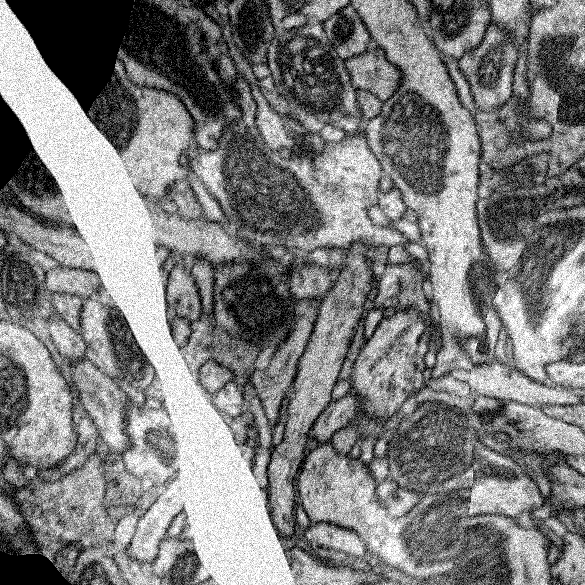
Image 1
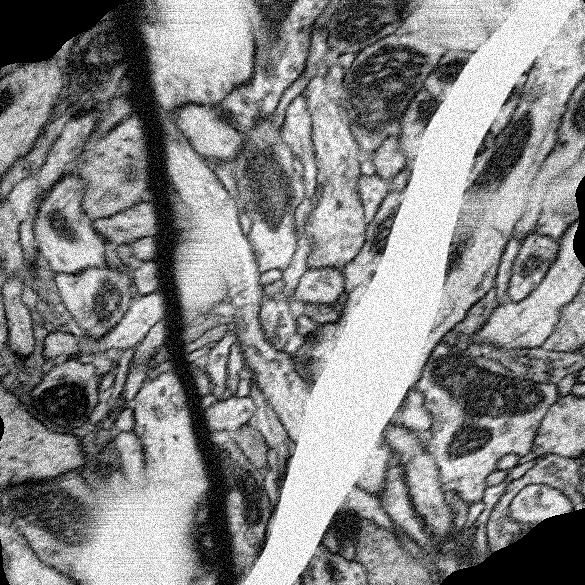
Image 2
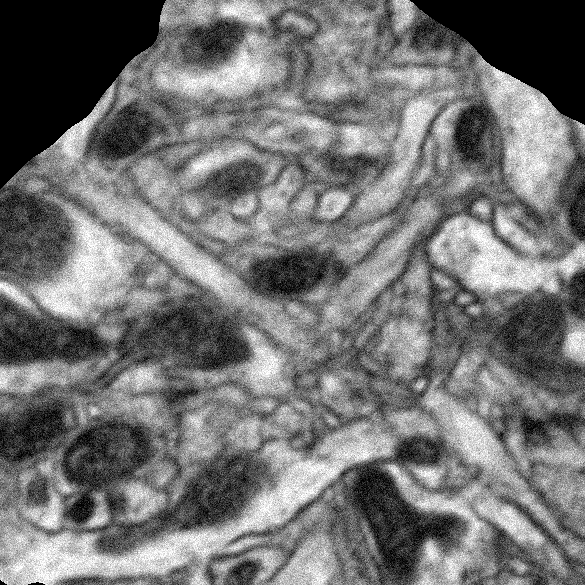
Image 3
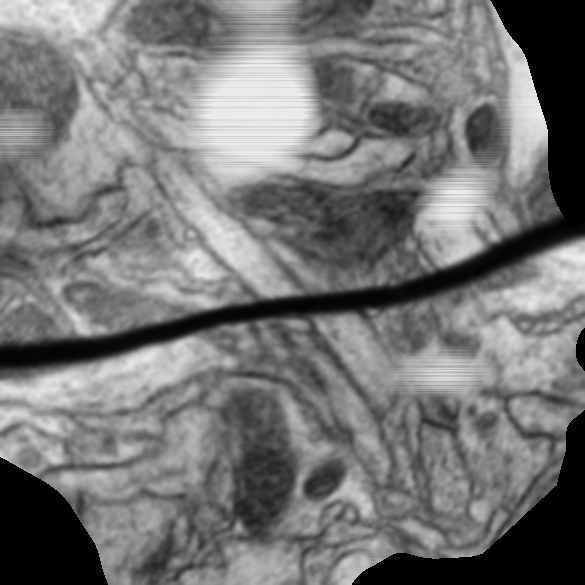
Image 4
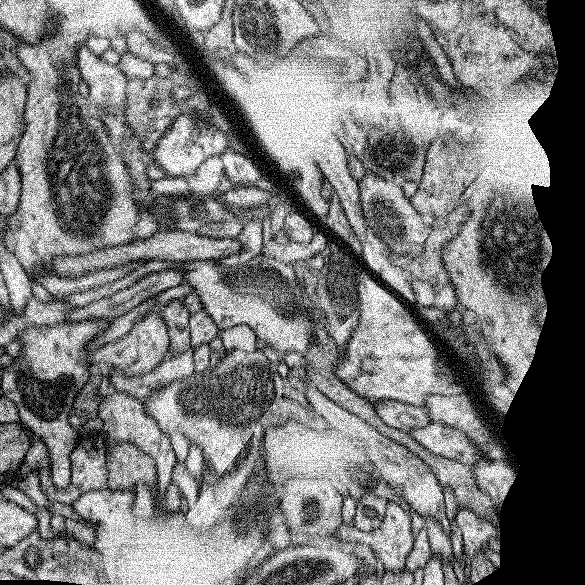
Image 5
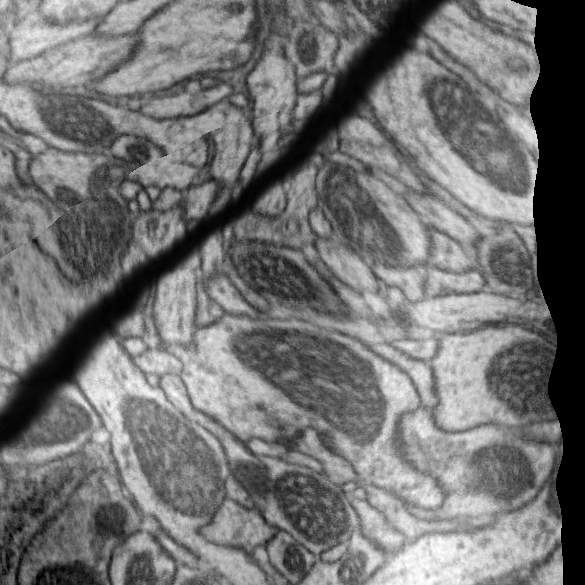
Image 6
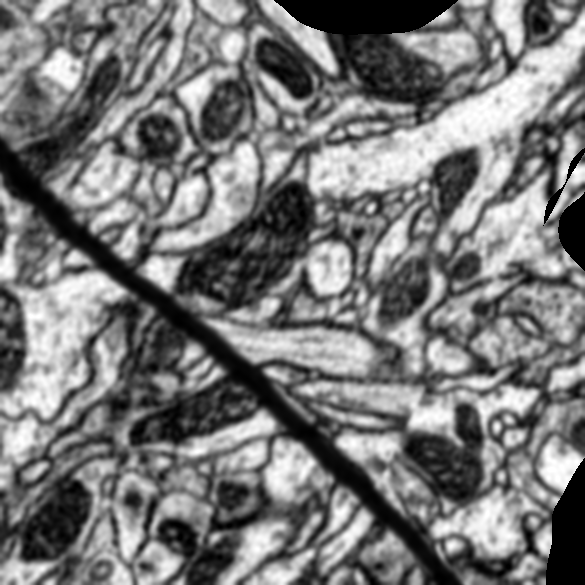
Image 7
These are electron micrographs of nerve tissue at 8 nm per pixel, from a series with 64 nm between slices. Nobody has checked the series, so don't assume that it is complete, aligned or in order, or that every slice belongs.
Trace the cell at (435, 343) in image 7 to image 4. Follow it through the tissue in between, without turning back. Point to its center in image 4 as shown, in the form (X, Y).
(392, 423)

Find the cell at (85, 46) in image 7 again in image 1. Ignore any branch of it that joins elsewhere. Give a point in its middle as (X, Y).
(14, 473)

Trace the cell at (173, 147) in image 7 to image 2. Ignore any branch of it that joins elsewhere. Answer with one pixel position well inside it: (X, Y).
(68, 240)

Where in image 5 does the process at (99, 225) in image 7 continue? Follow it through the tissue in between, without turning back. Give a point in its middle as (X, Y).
(351, 136)

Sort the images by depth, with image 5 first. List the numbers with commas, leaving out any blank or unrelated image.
5, 7, 4, 2, 3, 1, 6

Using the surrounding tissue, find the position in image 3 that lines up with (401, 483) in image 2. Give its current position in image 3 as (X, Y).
(494, 486)

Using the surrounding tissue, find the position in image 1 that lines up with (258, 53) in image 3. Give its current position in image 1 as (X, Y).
(32, 428)

